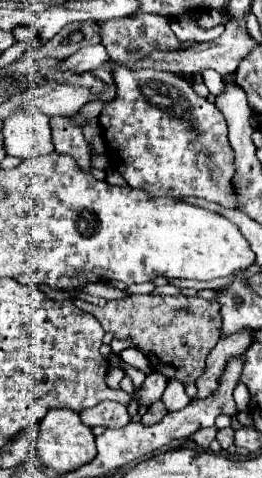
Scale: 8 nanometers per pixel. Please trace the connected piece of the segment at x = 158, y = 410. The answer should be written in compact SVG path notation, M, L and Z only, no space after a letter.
M159 399L159 401L155 401L155 405L151 405L149 409L147 409L147 413L141 417L141 423L145 423L145 425L155 425L155 423L159 423L161 421L161 417L167 413L167 409L165 409L165 405L163 405L163 401Z

